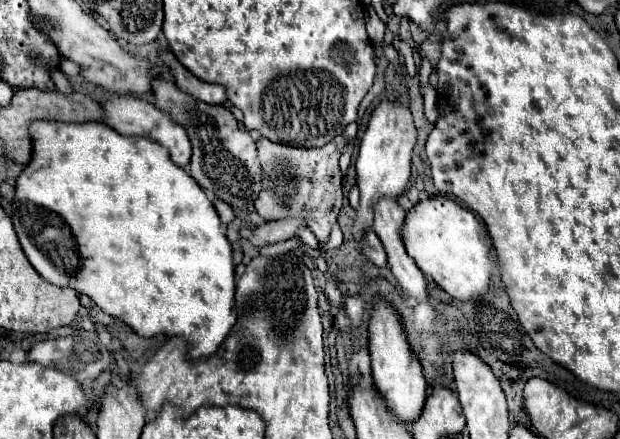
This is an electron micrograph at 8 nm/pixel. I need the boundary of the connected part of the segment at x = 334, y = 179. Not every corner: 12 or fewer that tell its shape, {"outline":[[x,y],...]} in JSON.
{"outline":[[338,135],[320,149],[256,141],[264,221],[304,215],[324,245],[342,209]]}

